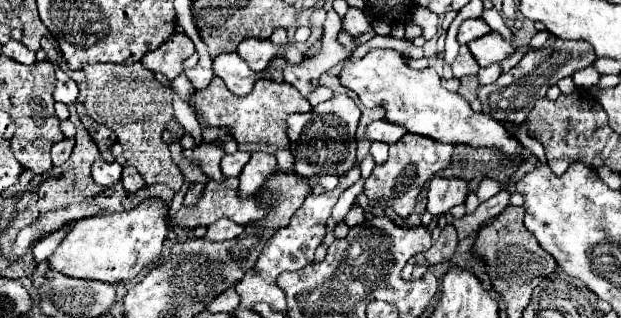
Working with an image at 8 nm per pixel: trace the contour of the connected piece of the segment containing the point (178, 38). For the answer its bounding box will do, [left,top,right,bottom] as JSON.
[140,33,194,79]

